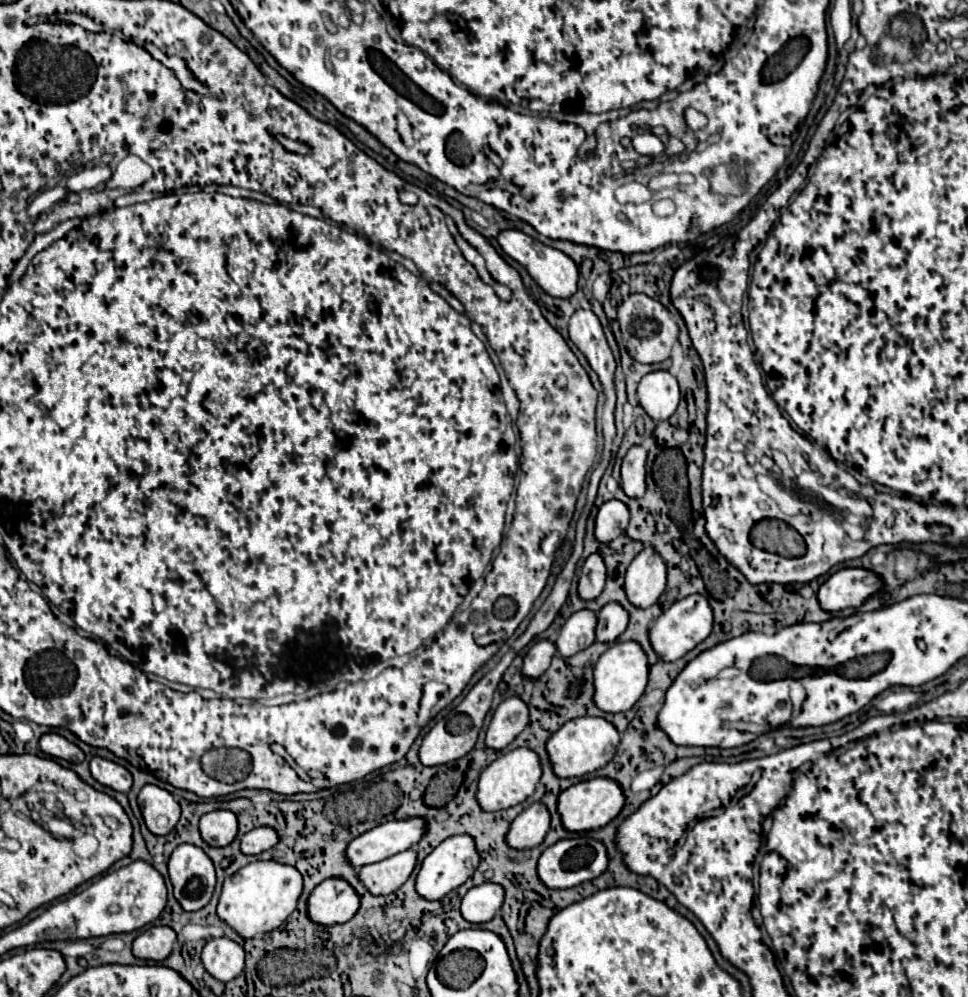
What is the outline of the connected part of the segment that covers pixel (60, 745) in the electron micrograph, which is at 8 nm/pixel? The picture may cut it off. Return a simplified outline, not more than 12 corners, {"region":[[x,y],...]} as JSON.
{"region":[[56,732],[40,738],[40,750],[52,758],[84,760],[84,752]]}

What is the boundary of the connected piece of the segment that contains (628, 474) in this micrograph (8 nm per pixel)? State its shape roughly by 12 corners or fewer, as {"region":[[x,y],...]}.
{"region":[[636,444],[622,460],[630,498],[646,490],[646,450]]}

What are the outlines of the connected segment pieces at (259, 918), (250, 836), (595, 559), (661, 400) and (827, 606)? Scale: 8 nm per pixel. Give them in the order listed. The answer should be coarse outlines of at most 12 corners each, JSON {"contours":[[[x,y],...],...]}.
{"contours":[[[256,860],[224,880],[218,916],[240,936],[296,910],[302,874]],[[258,826],[244,834],[244,854],[260,854],[278,842],[274,828]],[[602,556],[586,558],[578,582],[580,598],[600,596],[606,582]],[[648,372],[638,400],[654,422],[668,420],[680,402],[678,380]],[[842,568],[818,592],[828,612],[862,606],[882,590],[866,568]]]}

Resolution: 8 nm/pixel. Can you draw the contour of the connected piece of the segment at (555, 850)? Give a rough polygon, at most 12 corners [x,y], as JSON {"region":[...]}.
{"region":[[590,836],[558,840],[538,860],[548,888],[572,888],[608,868]]}

